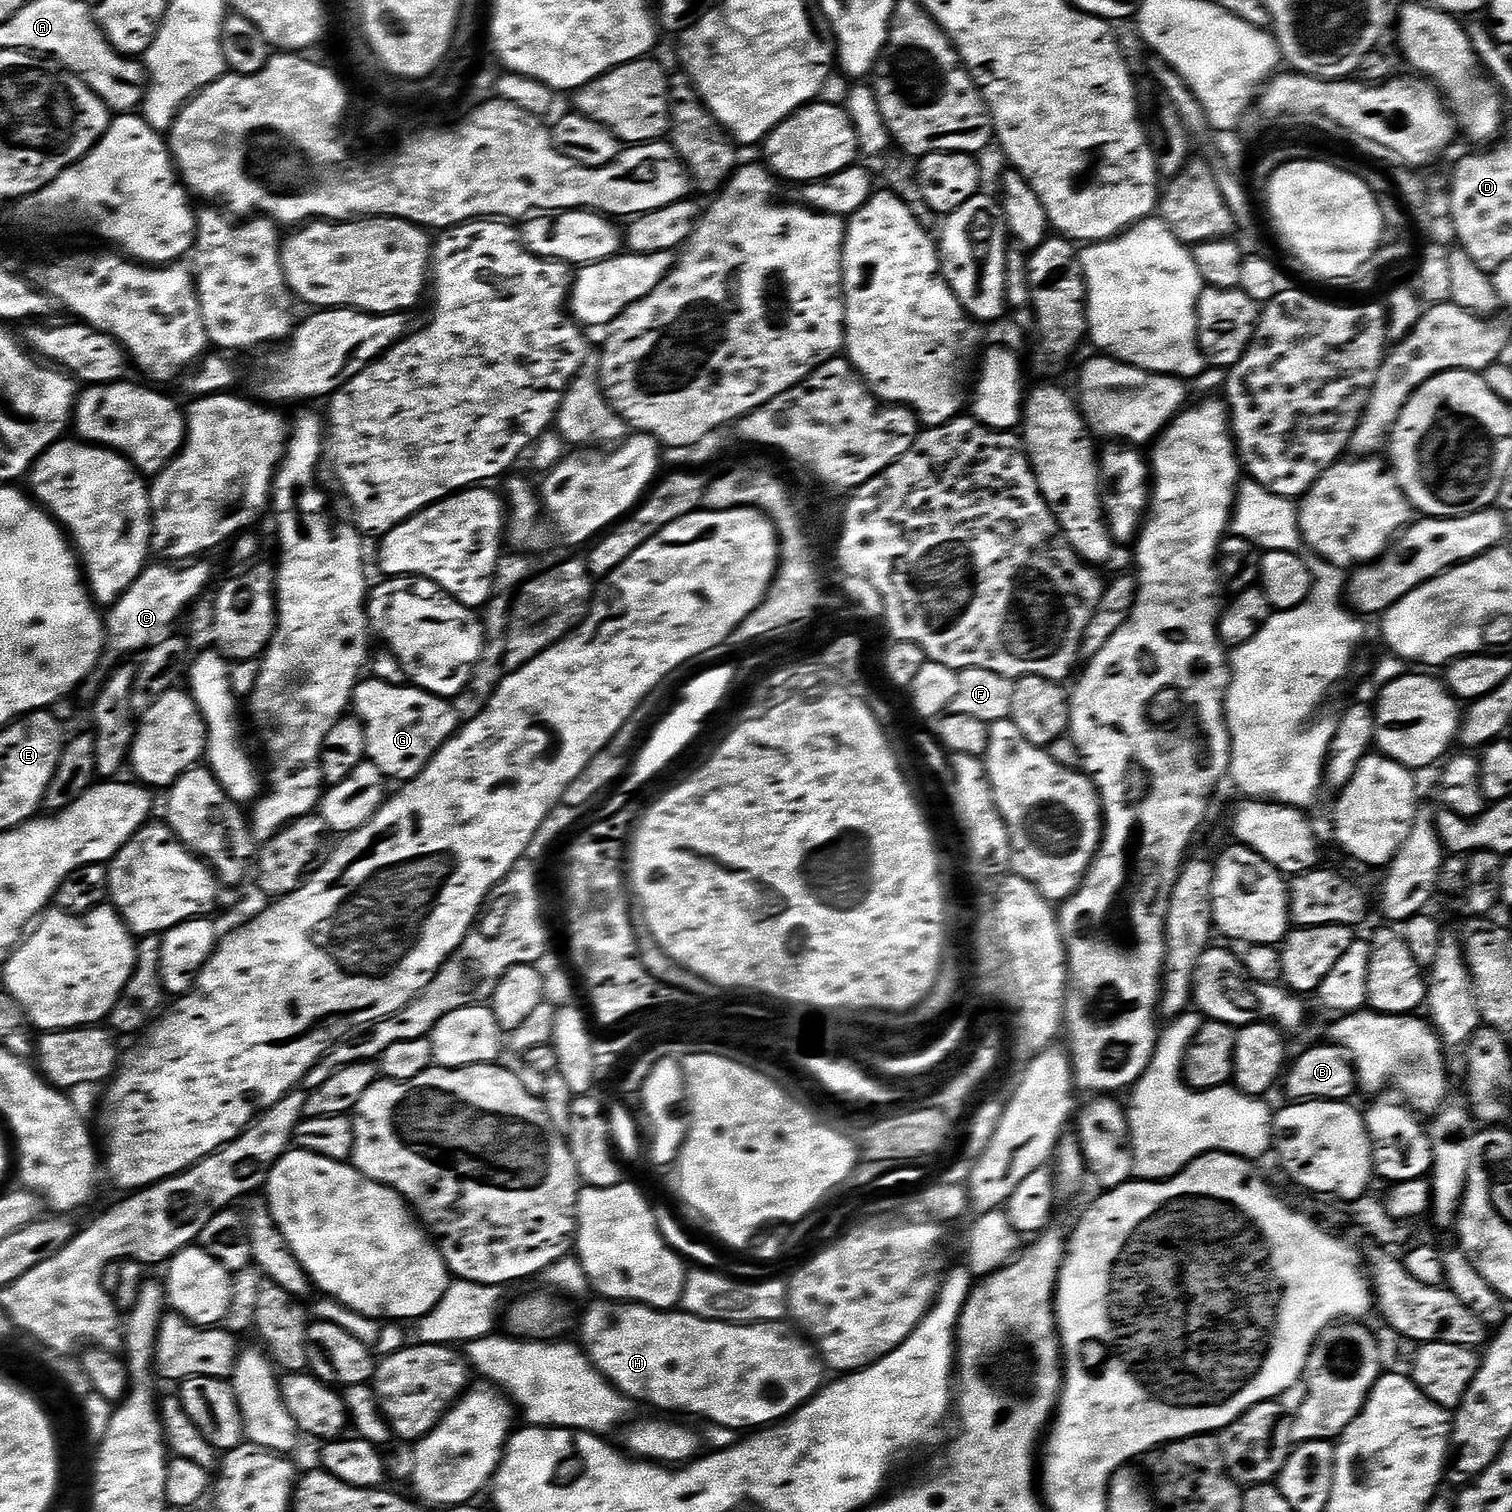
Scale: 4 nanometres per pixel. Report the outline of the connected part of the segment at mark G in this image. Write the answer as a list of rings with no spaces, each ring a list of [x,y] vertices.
[[[375,678],[361,679],[352,693],[351,707],[366,732],[367,763],[378,766],[389,781],[415,778],[458,731],[456,705],[451,699],[408,684],[390,686]]]

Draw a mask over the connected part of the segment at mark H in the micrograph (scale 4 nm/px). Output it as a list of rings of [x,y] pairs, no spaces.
[[[603,1298],[597,1299],[595,1302],[597,1304],[590,1305],[584,1312],[584,1325],[580,1328],[581,1338],[579,1337],[582,1341],[584,1351],[588,1354],[589,1360],[629,1400],[633,1402],[641,1400],[642,1403],[649,1404],[652,1408],[661,1408],[664,1411],[661,1413],[676,1414],[672,1412],[685,1412],[688,1416],[701,1416],[701,1421],[721,1424],[727,1428],[759,1430],[791,1416],[801,1404],[811,1400],[822,1387],[822,1379],[820,1380],[820,1368],[822,1369],[822,1364],[818,1359],[817,1353],[799,1335],[796,1335],[797,1337],[787,1336],[786,1333],[779,1332],[779,1327],[771,1324],[727,1324],[721,1320],[698,1318],[694,1314],[683,1310],[661,1310],[658,1308],[648,1308],[645,1304],[630,1304],[615,1300],[605,1300]]]

